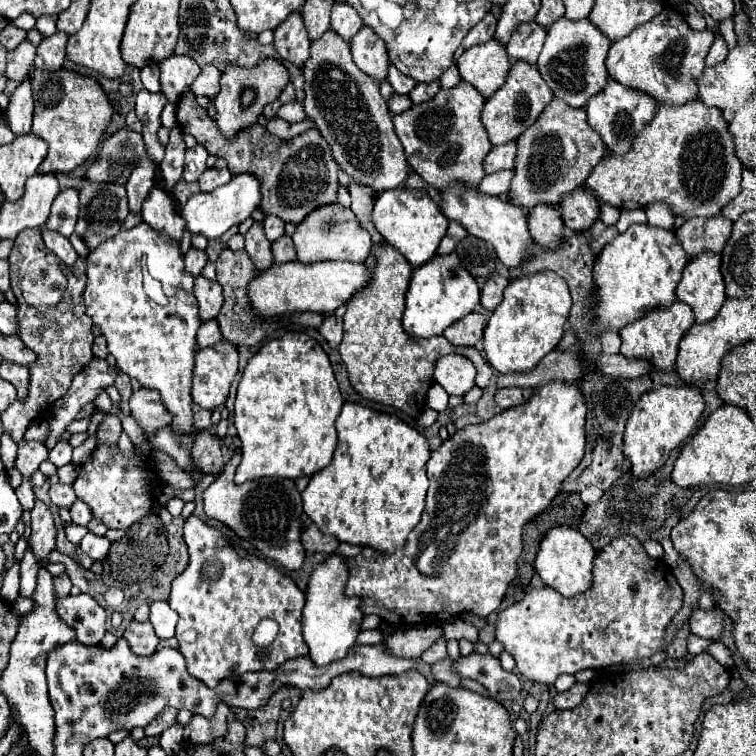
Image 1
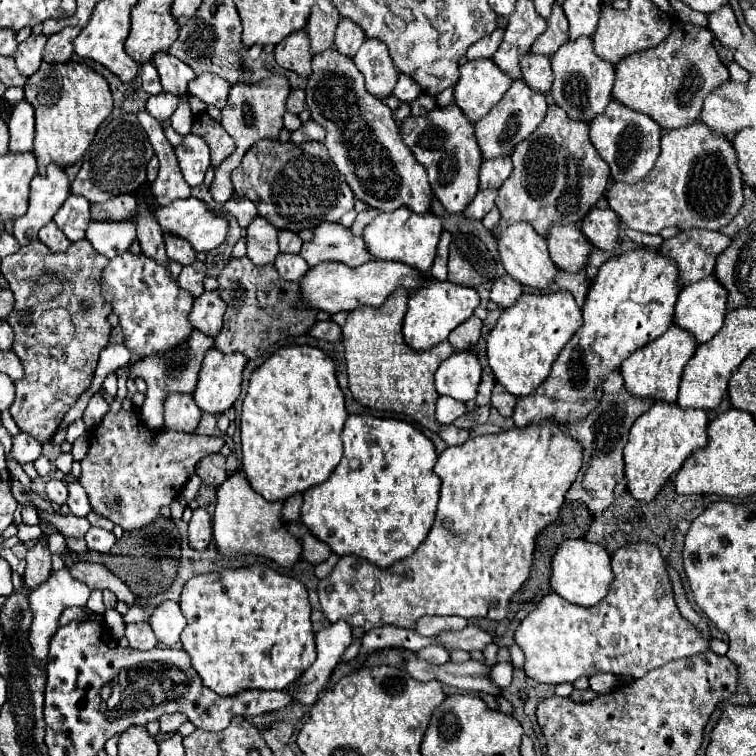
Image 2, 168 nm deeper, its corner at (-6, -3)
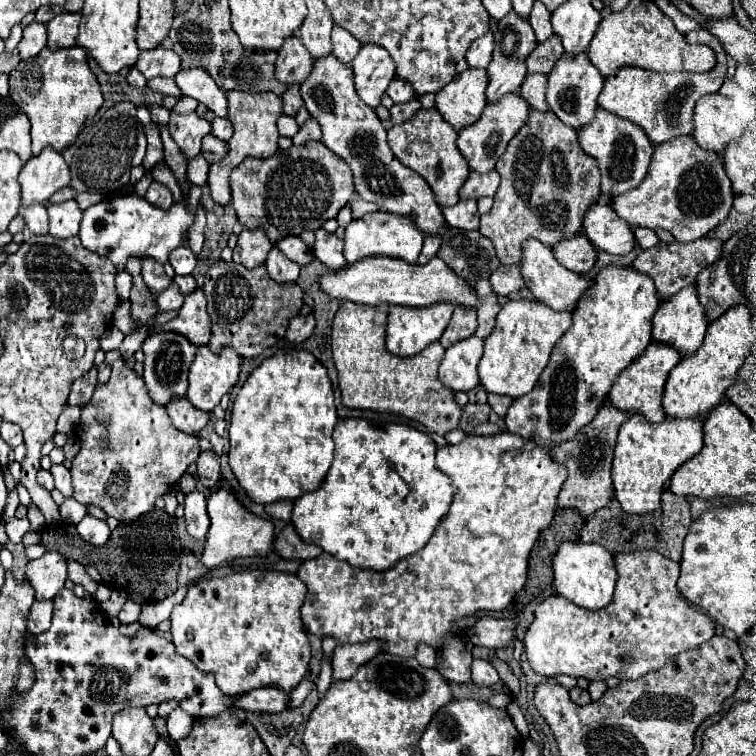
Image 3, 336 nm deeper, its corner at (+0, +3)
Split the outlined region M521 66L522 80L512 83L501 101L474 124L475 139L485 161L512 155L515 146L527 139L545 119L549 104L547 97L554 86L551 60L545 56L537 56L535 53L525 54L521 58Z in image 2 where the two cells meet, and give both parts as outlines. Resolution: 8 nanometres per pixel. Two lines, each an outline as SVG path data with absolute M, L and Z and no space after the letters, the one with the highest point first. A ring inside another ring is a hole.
M535 53L525 54L521 58L522 80L527 83L530 90L549 97L554 86L554 71L551 60L545 56L537 56Z
M518 80L518 82L512 83L501 101L494 105L485 117L474 124L475 139L479 144L482 158L487 161L512 155L515 146L520 141L527 139L543 122L548 104L547 97L530 90L525 81Z

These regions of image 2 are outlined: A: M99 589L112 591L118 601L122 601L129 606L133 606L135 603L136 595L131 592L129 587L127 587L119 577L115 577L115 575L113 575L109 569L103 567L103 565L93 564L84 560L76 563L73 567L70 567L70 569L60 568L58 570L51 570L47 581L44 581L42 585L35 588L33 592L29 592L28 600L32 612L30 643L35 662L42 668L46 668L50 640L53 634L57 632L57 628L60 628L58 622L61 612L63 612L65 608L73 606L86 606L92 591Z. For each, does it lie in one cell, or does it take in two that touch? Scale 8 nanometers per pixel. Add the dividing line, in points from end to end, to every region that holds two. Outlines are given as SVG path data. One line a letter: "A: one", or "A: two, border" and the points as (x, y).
A: two, border (70, 569), (70, 574), (83, 582), (91, 591)

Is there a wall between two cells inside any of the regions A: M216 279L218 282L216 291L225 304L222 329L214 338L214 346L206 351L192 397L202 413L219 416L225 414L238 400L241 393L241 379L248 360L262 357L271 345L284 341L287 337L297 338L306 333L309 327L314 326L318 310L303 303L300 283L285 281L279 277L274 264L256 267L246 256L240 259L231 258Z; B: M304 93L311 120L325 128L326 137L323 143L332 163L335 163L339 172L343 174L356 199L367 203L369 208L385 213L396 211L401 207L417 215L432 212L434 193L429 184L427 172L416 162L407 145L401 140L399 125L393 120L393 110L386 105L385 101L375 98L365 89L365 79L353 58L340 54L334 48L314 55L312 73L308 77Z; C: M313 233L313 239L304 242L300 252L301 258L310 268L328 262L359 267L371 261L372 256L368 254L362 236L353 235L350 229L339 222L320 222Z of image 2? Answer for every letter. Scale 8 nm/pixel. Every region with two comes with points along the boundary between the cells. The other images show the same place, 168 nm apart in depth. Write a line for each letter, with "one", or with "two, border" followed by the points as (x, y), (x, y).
A: two, border (214, 347), (225, 353), (240, 352), (247, 360)
B: one
C: one

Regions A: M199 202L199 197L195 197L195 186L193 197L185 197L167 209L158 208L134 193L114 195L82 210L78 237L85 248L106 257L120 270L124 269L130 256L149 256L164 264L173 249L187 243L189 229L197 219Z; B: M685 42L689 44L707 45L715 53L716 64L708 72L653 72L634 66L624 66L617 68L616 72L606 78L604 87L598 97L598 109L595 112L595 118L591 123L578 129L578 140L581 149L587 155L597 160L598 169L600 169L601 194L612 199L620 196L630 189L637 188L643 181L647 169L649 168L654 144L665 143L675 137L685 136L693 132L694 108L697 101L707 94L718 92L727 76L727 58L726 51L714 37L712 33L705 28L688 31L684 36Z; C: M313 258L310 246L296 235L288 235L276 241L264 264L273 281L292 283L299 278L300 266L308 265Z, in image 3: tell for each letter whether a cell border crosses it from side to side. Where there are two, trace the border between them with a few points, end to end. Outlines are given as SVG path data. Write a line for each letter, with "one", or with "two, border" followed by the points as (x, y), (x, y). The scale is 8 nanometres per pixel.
A: one
B: two, border (598, 107), (601, 106), (638, 124), (653, 144)
C: two, border (274, 246), (287, 256), (299, 266)

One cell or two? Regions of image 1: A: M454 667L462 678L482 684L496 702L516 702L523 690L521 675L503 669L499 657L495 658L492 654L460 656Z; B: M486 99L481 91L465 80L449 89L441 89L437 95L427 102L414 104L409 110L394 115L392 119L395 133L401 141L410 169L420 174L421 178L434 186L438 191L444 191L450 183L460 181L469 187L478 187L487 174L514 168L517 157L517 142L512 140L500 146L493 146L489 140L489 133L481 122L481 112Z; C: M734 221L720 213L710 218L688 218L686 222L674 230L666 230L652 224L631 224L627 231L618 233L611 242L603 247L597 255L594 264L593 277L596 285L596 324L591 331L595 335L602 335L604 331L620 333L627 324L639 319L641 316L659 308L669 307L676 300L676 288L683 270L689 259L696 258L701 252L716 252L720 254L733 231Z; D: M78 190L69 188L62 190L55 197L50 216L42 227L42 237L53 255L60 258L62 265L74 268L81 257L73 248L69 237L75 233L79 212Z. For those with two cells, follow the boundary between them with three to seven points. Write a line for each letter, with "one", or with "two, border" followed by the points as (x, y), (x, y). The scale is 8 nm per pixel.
A: one
B: two, border (493, 146), (482, 161), (482, 168), (486, 174)
C: two, border (674, 230), (674, 234), (684, 252), (690, 258)
D: two, border (44, 227), (57, 231), (68, 239)

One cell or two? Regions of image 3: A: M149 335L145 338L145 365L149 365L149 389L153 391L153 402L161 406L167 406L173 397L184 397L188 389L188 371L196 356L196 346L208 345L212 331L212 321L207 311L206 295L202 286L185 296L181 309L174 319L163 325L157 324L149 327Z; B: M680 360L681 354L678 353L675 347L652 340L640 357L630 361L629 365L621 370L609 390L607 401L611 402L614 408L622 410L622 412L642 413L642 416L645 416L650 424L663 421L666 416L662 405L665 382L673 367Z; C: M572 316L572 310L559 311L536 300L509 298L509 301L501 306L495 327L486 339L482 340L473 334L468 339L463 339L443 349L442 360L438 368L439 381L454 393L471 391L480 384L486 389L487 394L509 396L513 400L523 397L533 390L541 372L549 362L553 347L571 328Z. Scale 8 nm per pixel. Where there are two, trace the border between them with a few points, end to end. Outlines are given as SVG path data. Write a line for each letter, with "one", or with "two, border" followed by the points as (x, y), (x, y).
A: two, border (150, 333), (152, 331), (173, 330), (180, 332), (192, 344), (196, 345)
B: one
C: two, border (484, 340), (482, 343), (482, 355), (477, 364), (477, 374), (480, 383)

